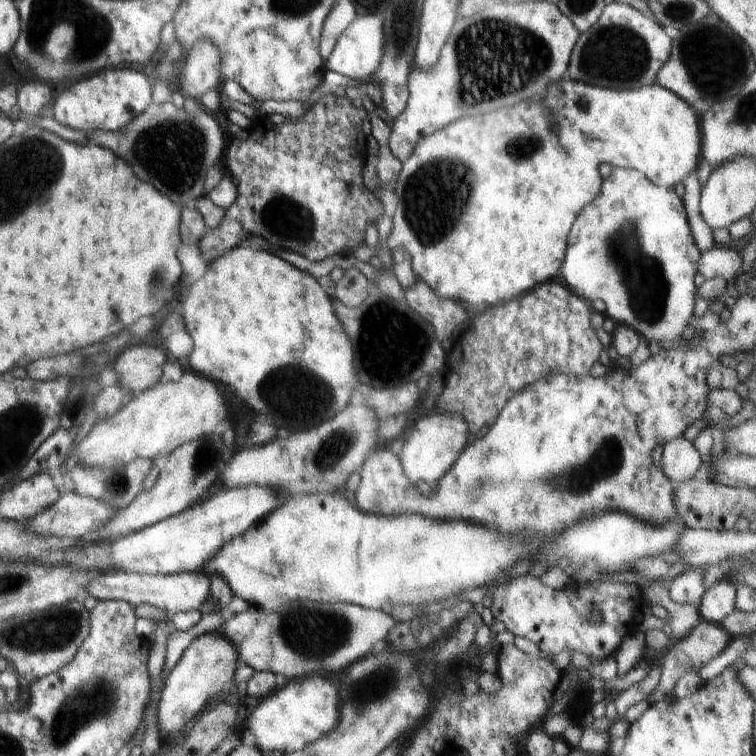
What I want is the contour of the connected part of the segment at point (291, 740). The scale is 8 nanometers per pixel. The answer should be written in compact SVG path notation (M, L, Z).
M320 676L302 678L287 683L263 698L262 703L250 712L246 724L246 738L261 751L280 751L282 754L302 749L308 743L328 735L340 721L339 692L328 680Z

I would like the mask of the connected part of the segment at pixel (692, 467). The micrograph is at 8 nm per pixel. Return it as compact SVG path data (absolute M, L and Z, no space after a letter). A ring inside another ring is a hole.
M684 436L663 444L662 472L673 483L686 482L699 476L704 458L694 447L692 441Z

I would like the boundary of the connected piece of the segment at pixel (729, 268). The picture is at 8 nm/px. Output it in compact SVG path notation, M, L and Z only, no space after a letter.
M725 245L724 248L713 246L706 252L701 252L698 260L698 274L702 274L705 280L718 276L724 277L726 282L738 276L742 265L741 250Z

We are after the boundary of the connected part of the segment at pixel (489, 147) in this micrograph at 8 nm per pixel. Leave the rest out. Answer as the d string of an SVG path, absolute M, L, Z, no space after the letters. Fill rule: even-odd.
M518 104L518 106L500 108L500 110L494 110L488 114L464 116L464 118L422 137L416 144L414 152L404 161L400 175L393 185L392 193L396 194L397 206L392 218L392 231L385 246L391 252L406 250L416 278L426 282L434 294L459 301L466 307L496 304L502 300L517 299L518 296L526 294L528 290L559 275L568 246L570 229L584 207L587 207L600 194L603 180L599 174L600 164L580 160L580 158L574 158L564 152L564 148L556 140L556 132L552 130L552 126L548 122L552 122L552 116L540 104Z

